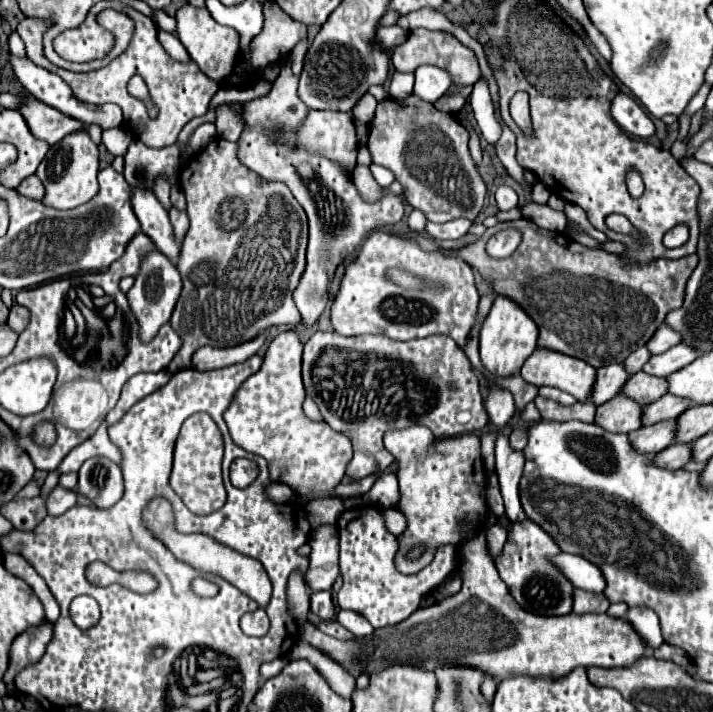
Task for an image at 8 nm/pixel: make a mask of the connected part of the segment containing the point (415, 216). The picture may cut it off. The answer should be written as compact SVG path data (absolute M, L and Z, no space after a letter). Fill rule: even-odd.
M413 210L413 212L409 214L409 218L407 218L407 224L409 224L409 228L411 228L411 230L421 232L421 230L425 228L425 224L427 224L427 218L425 218L419 210Z

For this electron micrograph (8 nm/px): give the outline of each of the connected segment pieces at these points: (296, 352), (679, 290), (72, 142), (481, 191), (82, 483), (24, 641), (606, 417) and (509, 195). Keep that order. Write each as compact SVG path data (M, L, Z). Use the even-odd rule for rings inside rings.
M281 332L267 348L263 356L263 366L259 372L247 378L243 386L235 392L235 402L225 410L223 420L227 422L229 434L233 442L253 454L259 454L267 460L269 464L269 474L273 482L283 482L289 486L299 500L317 500L317 498L331 498L337 483L345 476L345 470L351 456L351 440L339 432L335 432L327 422L313 422L303 414L303 400L305 400L305 388L301 382L301 354L303 354L303 344L299 342L295 332Z
M513 220L513 222L507 222L507 226L497 224L493 228L487 228L483 236L479 236L475 242L459 250L453 250L449 254L461 256L469 266L473 266L483 276L485 282L491 284L493 292L497 292L499 296L511 298L517 306L521 306L533 318L533 322L539 328L537 342L541 348L551 348L551 350L581 358L593 368L601 368L611 362L623 362L633 350L637 350L639 346L645 346L647 340L655 334L655 330L663 324L663 318L667 316L667 312L677 310L683 304L687 280L697 264L695 254L691 254L679 260L657 258L647 266L625 268L617 254L609 254L599 248L587 248L561 232L539 228L531 220ZM509 226L515 226L523 232L523 242L515 250L515 254L505 260L489 258L485 252L485 242L491 238L493 232Z
M75 132L67 138L63 138L59 144L51 146L47 156L37 168L37 178L45 186L43 204L55 210L71 210L75 206L81 206L89 202L99 186L97 186L97 172L99 172L99 148L91 142L87 132Z
M407 96L403 100L387 98L385 102L377 104L375 118L369 126L367 146L371 150L373 162L389 168L395 174L395 180L403 186L407 204L419 208L431 222L447 222L461 216L467 220L475 220L479 210L483 208L483 200L487 194L487 186L477 172L475 162L471 160L467 140L469 134L455 116L439 112L431 102L425 102L417 96Z
M107 458L85 460L79 468L77 490L97 508L111 508L123 496L123 476L119 466Z
M45 622L43 626L37 628L29 628L27 632L23 632L21 636L15 638L13 646L11 646L11 662L9 662L9 670L5 672L5 684L13 684L15 676L27 668L33 666L41 660L41 656L45 654L45 648L49 644L53 636L51 624Z
M617 394L615 398L611 398L609 402L597 408L595 424L603 426L603 430L609 430L609 432L627 434L641 428L641 412L643 408L635 400L623 394Z
M499 186L495 192L495 200L497 200L497 208L499 210L511 210L517 208L517 194L513 188L509 186Z

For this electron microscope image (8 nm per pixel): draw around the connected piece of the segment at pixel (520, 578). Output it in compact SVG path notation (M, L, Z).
M513 522L511 536L503 548L503 554L495 560L495 566L501 574L501 580L507 584L515 602L533 614L543 616L563 616L571 612L573 606L573 586L567 578L549 562L551 554L559 554L559 546L555 546L553 538L543 532L535 522Z

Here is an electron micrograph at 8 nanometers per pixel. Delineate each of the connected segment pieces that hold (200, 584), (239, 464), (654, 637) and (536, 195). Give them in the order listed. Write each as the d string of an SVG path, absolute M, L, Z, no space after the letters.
M195 578L193 580L193 590L199 594L199 596L215 596L219 592L217 584L205 580L205 578Z
M239 458L231 464L231 484L235 488L245 488L257 478L257 464L245 458Z
M629 608L625 618L635 628L639 638L643 638L647 648L655 650L655 648L659 648L659 644L663 644L663 636L661 636L661 630L659 630L659 618L653 610Z
M537 182L537 184L533 186L533 190L531 190L531 200L543 204L543 202L547 202L549 194L551 194L551 192L547 190L547 186L543 186L543 182Z

